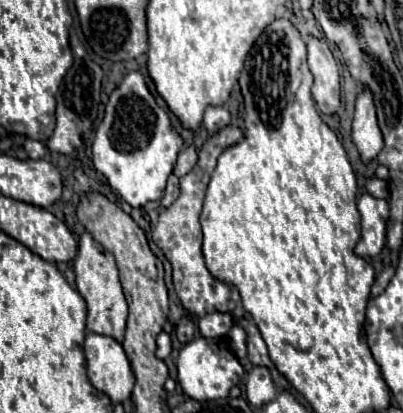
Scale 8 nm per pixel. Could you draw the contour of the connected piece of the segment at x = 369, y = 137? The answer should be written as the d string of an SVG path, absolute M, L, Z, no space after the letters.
M362 86L362 90L356 96L356 108L354 108L354 120L352 120L352 140L362 156L364 162L370 162L376 158L376 154L384 148L384 140L376 122L376 106L372 92Z

